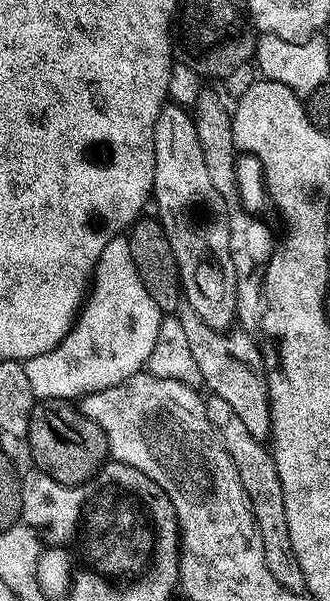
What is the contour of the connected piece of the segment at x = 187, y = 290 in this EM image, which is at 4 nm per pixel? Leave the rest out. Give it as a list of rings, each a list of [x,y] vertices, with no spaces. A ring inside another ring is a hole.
[[[167,103],[162,106],[154,128],[154,150],[156,151],[156,171],[154,172],[152,201],[155,206],[159,205],[159,209],[156,210],[157,216],[160,218],[162,226],[166,229],[168,239],[172,243],[172,251],[176,255],[176,263],[182,276],[182,290],[185,300],[188,299],[189,308],[200,315],[209,326],[219,331],[225,330],[236,319],[236,267],[232,263],[232,251],[230,250],[230,213],[226,210],[226,204],[220,195],[220,191],[216,191],[216,186],[212,184],[212,178],[208,176],[208,166],[204,163],[204,150],[200,148],[200,135],[196,135],[196,123],[191,110],[187,106],[177,103]]]

